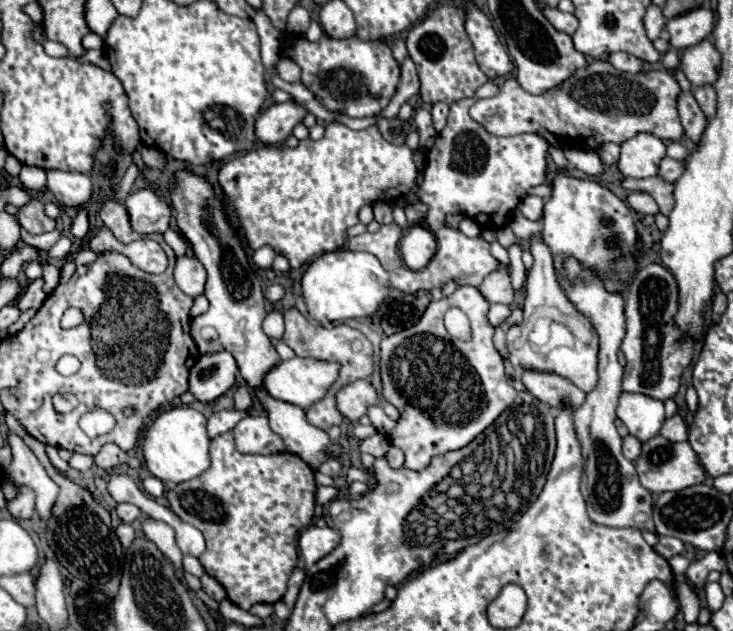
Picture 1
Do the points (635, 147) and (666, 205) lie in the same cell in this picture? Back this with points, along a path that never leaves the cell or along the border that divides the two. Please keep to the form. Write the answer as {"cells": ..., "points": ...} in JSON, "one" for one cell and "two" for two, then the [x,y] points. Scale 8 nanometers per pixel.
{"cells":"two","points":[[622,178],[630,177],[635,179],[644,179],[657,176]]}

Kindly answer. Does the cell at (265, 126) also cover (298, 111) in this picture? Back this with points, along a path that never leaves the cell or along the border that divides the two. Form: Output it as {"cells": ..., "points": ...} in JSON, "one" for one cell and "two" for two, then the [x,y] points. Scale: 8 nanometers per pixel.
{"cells":"one","points":[[272,119]]}

